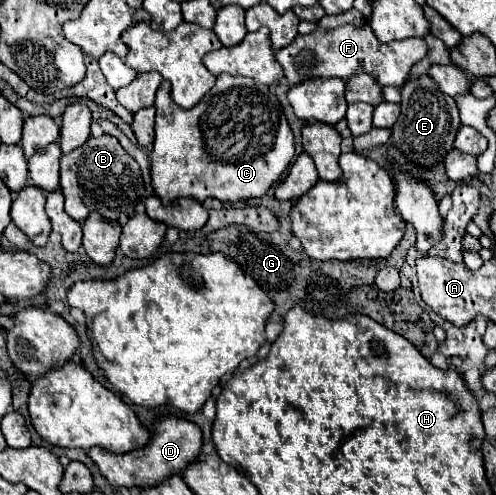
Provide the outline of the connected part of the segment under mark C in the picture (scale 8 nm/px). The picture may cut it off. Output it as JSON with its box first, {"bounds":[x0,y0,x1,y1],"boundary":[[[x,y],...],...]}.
{"bounds":[151,73,295,205],"boundary":[[[221,73],[215,87],[193,109],[181,109],[169,97],[171,85],[163,81],[155,95],[155,141],[151,153],[151,185],[155,195],[167,205],[179,197],[191,197],[199,203],[213,197],[219,201],[243,201],[263,197],[269,187],[283,175],[295,155],[293,131],[287,125],[281,103],[267,85],[259,85],[247,77]]]}

